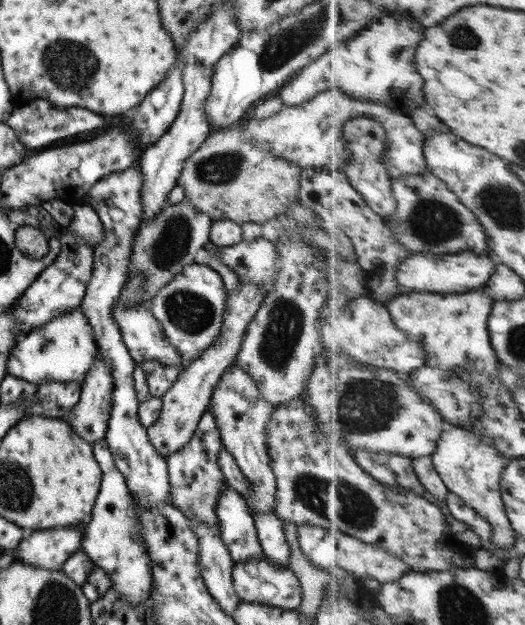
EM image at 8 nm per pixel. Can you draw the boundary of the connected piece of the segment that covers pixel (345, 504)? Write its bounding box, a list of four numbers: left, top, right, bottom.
[266,397,475,572]

